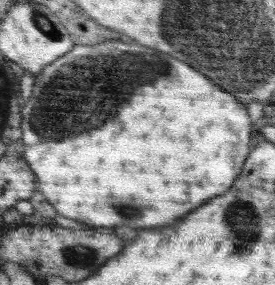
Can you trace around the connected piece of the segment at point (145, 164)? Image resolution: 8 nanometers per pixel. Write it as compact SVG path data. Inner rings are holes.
M107 40L95 46L75 46L69 53L55 62L47 64L41 73L34 78L32 95L22 109L23 133L20 141L25 146L22 158L34 171L37 177L37 190L45 196L47 202L55 208L58 215L65 216L77 222L83 222L83 227L109 228L109 226L131 226L131 228L159 228L171 226L181 216L193 212L207 200L221 196L235 182L247 154L251 152L251 122L245 108L235 100L233 94L223 92L219 86L211 84L201 72L189 68L187 64L173 60L171 56L157 52L153 48L141 46L137 42L121 42ZM121 62L131 62L135 66L121 70Z

